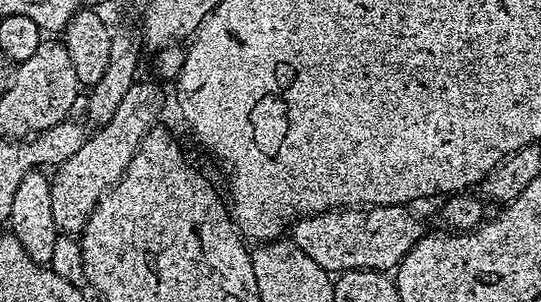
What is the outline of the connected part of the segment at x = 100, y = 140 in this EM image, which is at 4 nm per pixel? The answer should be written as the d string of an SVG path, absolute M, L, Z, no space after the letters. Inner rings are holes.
M143 78L133 80L130 90L126 90L126 94L122 97L122 102L118 102L118 110L114 110L114 118L110 118L110 122L106 122L103 126L97 127L89 135L80 153L74 158L66 158L66 162L62 162L55 169L56 176L51 177L54 222L56 223L57 232L61 234L67 234L67 232L79 234L83 232L90 214L98 206L100 199L120 181L122 174L126 174L126 168L130 166L130 160L134 158L142 138L146 138L146 134L150 129L161 123L160 115L163 112L163 86L155 84L152 80L143 80Z

